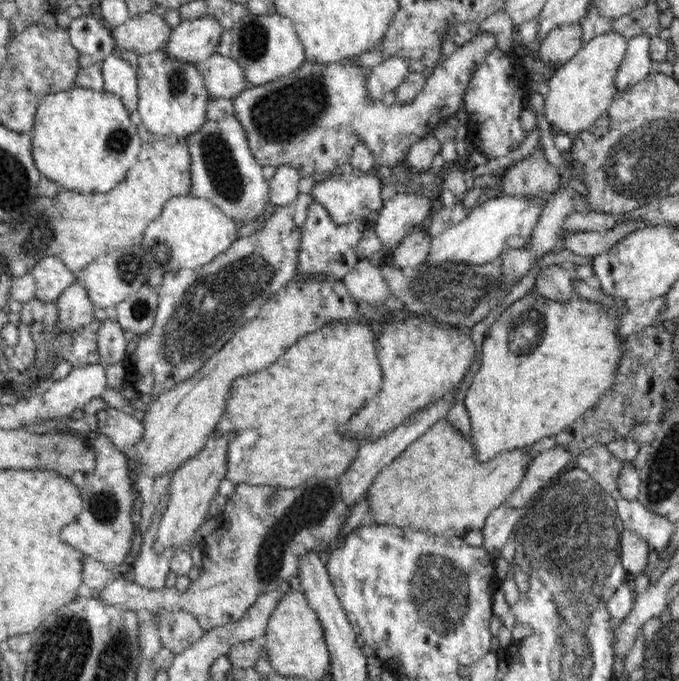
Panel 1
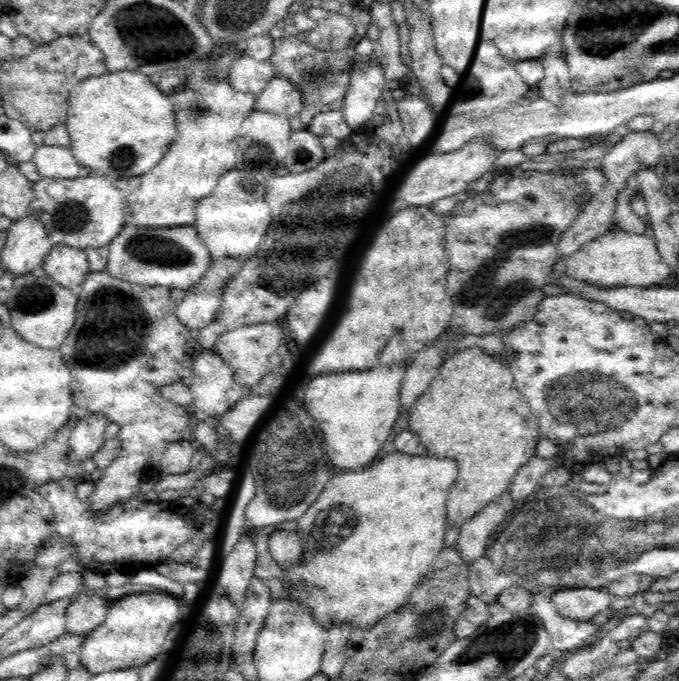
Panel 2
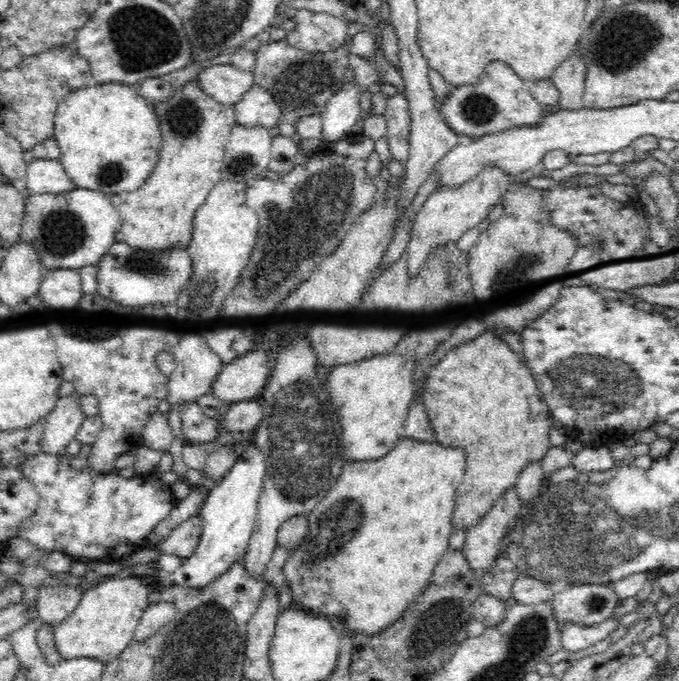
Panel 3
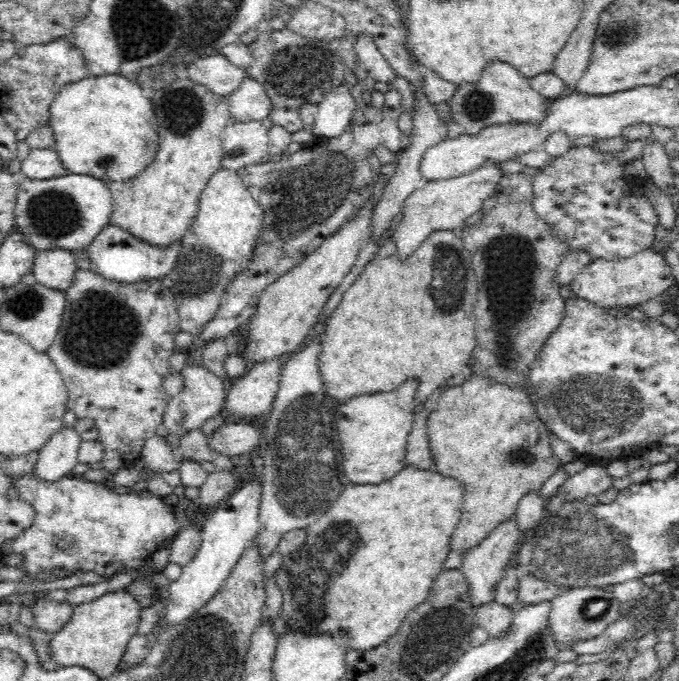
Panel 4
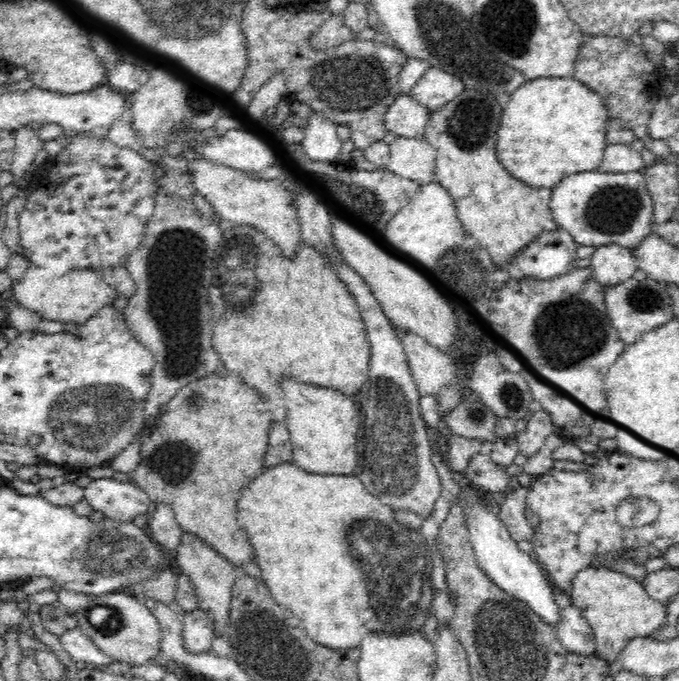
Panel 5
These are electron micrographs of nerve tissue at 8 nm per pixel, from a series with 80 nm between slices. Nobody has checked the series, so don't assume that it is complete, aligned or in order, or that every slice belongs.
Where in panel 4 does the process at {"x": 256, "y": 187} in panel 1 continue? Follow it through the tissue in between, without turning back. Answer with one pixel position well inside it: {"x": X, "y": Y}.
{"x": 115, "y": 255}

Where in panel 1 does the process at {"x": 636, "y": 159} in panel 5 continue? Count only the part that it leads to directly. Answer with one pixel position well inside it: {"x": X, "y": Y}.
{"x": 120, "y": 79}

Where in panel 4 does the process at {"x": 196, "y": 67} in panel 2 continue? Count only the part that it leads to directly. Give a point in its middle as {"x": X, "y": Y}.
{"x": 158, "y": 206}

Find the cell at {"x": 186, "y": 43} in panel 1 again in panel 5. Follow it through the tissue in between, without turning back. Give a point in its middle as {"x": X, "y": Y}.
{"x": 663, "y": 263}

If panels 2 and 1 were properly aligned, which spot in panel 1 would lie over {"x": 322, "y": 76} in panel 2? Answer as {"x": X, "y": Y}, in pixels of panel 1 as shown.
{"x": 65, "y": 342}

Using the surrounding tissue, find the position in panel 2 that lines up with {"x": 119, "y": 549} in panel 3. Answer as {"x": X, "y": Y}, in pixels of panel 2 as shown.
{"x": 139, "y": 568}

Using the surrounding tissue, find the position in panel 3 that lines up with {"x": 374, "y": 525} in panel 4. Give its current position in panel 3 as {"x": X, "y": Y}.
{"x": 372, "y": 508}

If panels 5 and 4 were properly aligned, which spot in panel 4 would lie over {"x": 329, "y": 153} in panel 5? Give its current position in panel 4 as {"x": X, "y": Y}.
{"x": 322, "y": 135}

